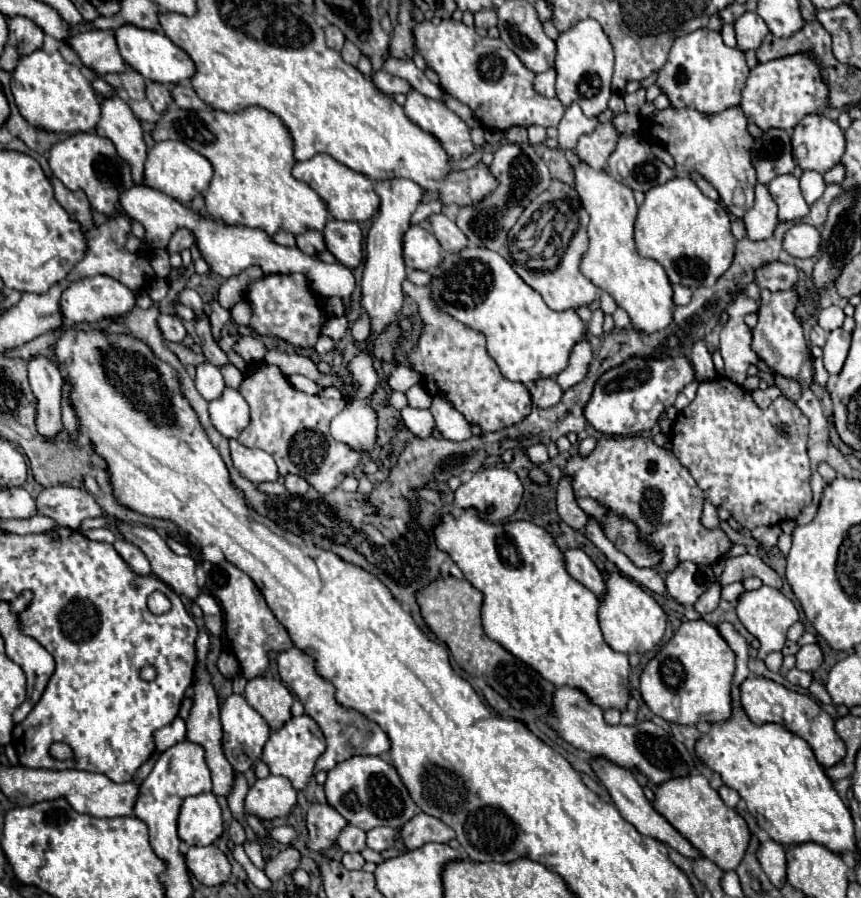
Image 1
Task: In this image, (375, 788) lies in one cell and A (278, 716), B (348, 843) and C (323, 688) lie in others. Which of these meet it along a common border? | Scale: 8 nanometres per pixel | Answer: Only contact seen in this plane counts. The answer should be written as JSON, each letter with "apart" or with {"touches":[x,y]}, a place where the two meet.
{"A":"apart","B":{"touches":[357,826]},"C":{"touches":[354,755]}}

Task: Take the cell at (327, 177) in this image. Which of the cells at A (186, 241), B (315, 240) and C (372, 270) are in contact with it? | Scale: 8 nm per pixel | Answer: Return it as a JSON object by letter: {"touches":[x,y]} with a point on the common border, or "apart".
{"A":"apart","B":"apart","C":{"touches":[378,198]}}

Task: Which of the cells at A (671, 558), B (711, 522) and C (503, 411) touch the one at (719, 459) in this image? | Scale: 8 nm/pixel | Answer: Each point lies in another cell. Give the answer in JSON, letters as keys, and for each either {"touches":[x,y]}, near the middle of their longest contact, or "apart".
{"A":{"touches":[689,473]},"B":{"touches":[712,503]},"C":"apart"}

